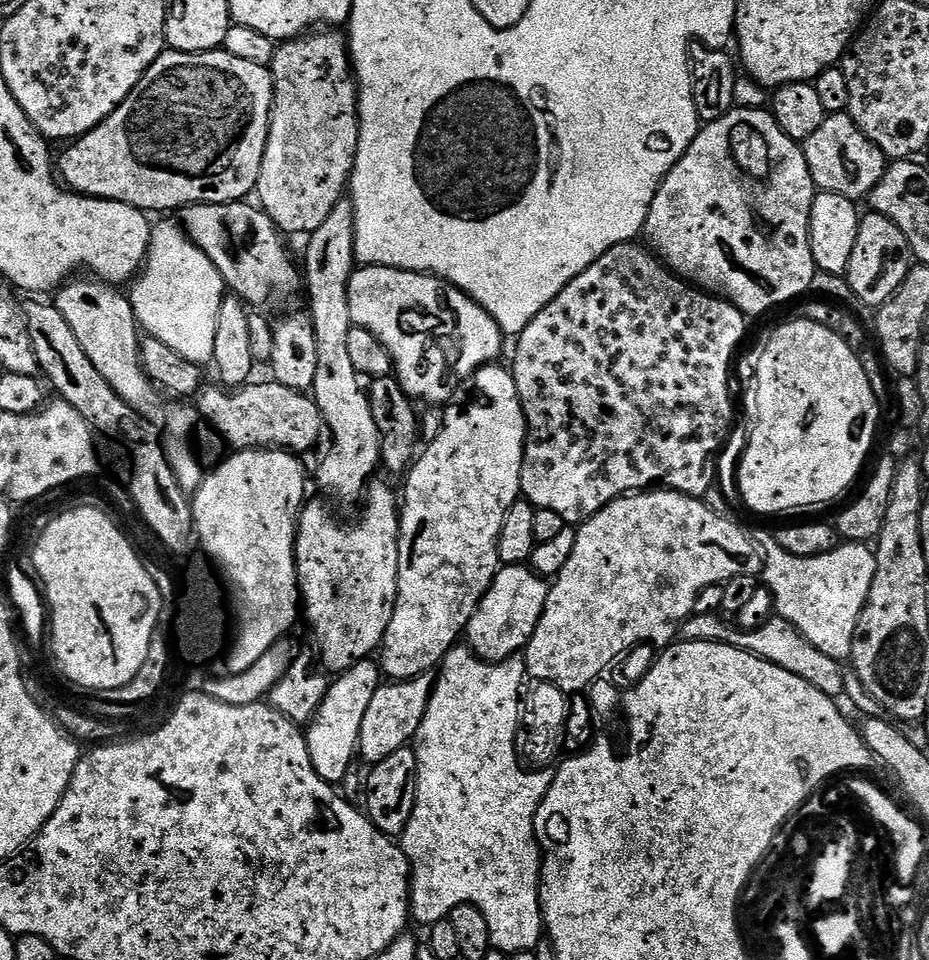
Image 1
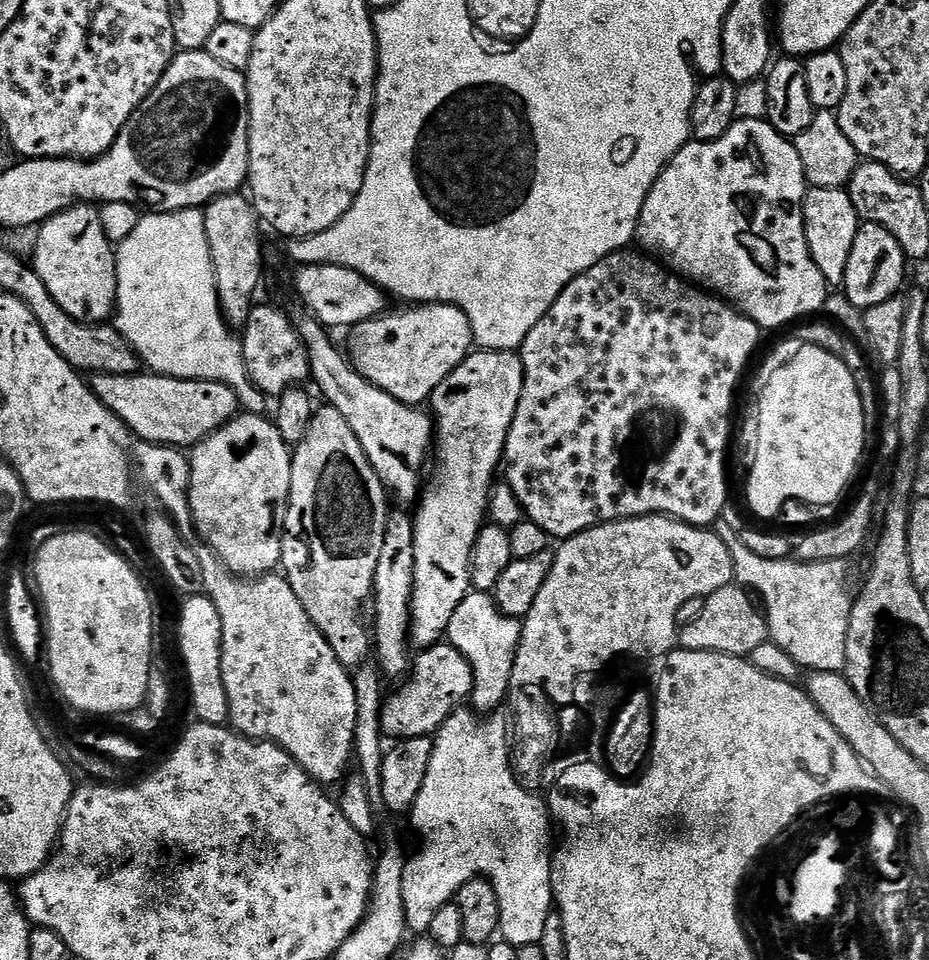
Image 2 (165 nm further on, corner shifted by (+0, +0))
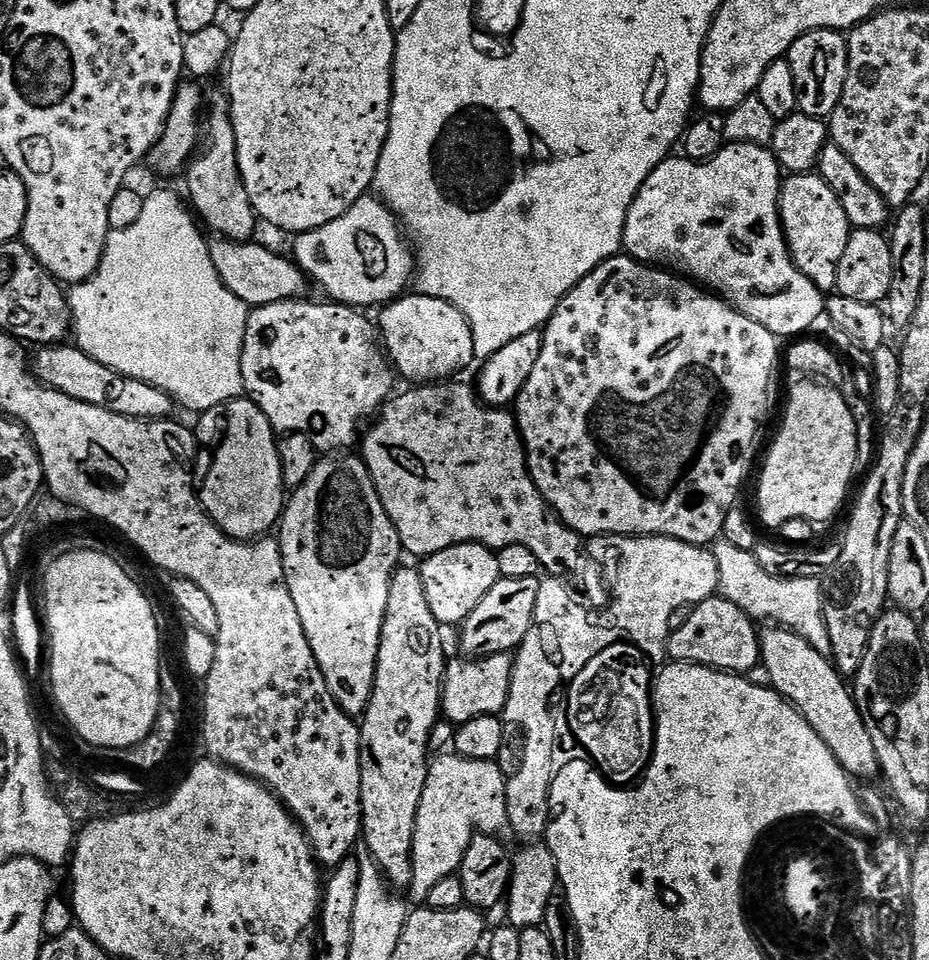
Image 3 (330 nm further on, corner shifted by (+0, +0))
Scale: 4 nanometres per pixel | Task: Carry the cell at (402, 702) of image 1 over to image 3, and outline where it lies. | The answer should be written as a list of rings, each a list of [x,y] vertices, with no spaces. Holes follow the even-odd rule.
[[[499,652],[498,655],[487,658],[459,659],[453,664],[451,661],[444,670],[444,680],[447,683],[442,688],[442,708],[447,719],[459,726],[483,716],[499,717],[510,694],[513,657],[509,653]]]

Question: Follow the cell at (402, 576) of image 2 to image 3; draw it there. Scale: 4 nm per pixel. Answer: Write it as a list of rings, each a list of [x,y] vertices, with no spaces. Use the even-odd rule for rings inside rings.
[[[397,567],[390,582],[390,598],[386,598],[386,614],[382,622],[372,697],[360,724],[360,805],[364,815],[362,844],[368,847],[365,848],[367,855],[375,860],[384,880],[393,889],[413,887],[412,839],[416,811],[428,777],[428,739],[433,739],[437,723],[442,716],[442,681],[446,667],[444,636],[440,633],[443,632],[442,626],[434,618],[430,602],[426,602],[426,590],[422,590],[419,567],[404,567]]]

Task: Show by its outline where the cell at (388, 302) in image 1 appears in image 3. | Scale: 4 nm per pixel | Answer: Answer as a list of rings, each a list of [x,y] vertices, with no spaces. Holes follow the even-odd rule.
[[[219,234],[208,240],[214,270],[218,270],[218,278],[222,278],[226,290],[230,290],[230,294],[248,305],[249,309],[307,297],[304,295],[310,289],[310,281],[303,270],[289,257],[287,260],[284,256],[275,256],[270,249],[256,243],[225,240]]]

